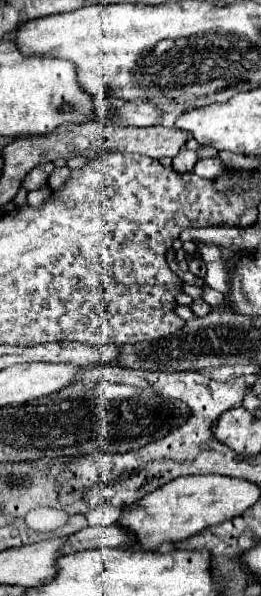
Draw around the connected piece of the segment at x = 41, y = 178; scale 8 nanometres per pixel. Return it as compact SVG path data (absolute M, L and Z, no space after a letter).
M41 163L41 165L37 165L35 169L31 169L31 171L27 173L23 187L25 187L27 191L33 191L33 189L39 189L39 187L47 185L47 179L49 179L53 167L55 167L53 163Z

